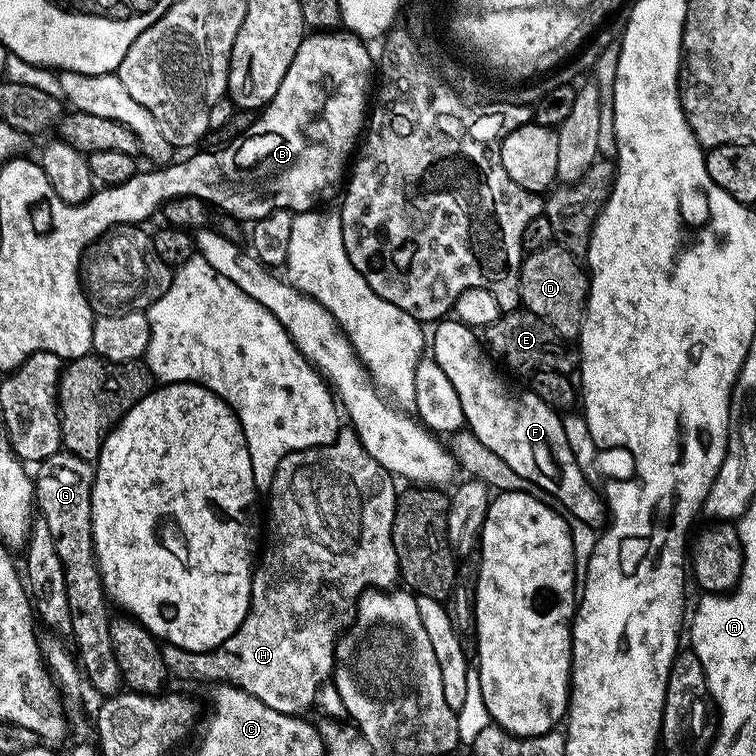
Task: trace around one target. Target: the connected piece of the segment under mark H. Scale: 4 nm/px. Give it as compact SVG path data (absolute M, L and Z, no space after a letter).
M344 426L340 429L339 436L332 444L323 444L317 448L307 448L306 450L298 450L286 454L286 458L282 458L282 462L278 462L278 470L274 474L274 482L271 488L266 493L268 499L268 541L264 544L264 553L259 553L258 563L255 565L252 574L252 601L248 607L246 618L242 622L242 626L238 626L238 630L234 630L234 634L230 634L230 638L226 638L226 642L222 642L217 648L212 649L211 652L187 652L173 644L164 644L161 647L160 653L162 654L162 662L166 662L166 670L169 677L175 678L177 676L180 680L216 680L212 682L223 682L226 684L234 684L236 687L246 690L254 698L258 698L258 702L266 702L266 706L270 706L270 710L278 710L278 714L290 714L291 716L299 716L307 713L307 708L310 709L315 705L315 695L318 694L318 688L330 680L336 667L336 641L340 639L342 633L347 629L355 611L356 601L362 592L369 590L388 590L393 587L392 583L397 583L400 580L400 567L398 566L398 554L394 550L394 542L392 541L392 527L394 526L394 510L396 509L396 497L398 495L398 487L396 488L397 481L394 479L391 472L388 472L378 462L374 462L374 458L370 458L368 451L362 446L362 442L356 436L356 431L351 426Z

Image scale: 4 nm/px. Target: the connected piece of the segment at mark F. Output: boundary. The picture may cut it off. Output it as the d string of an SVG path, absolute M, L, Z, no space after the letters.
M444 318L433 328L436 329L430 332L430 356L442 366L446 378L454 382L454 390L458 390L467 431L475 434L486 450L498 454L514 474L541 488L539 491L555 501L572 520L603 525L605 501L597 489L597 493L592 489L591 482L584 477L587 476L585 469L574 458L574 450L570 450L570 442L566 442L561 413L542 402L536 392L511 388L500 377L497 361L486 351L481 337L462 321Z

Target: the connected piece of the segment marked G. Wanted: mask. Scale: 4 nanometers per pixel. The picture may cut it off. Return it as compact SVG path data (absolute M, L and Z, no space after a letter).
M61 450L50 454L50 458L39 461L37 472L34 472L34 504L43 520L50 526L50 535L54 537L54 546L58 549L58 558L62 558L62 566L66 574L66 592L70 598L72 611L72 632L76 636L75 647L78 649L78 663L83 675L92 683L101 697L107 698L121 691L122 681L118 670L118 658L114 658L114 646L110 646L110 601L104 591L104 583L100 577L100 567L96 561L94 550L94 534L92 533L92 478L94 468L89 461L78 458L74 453Z

